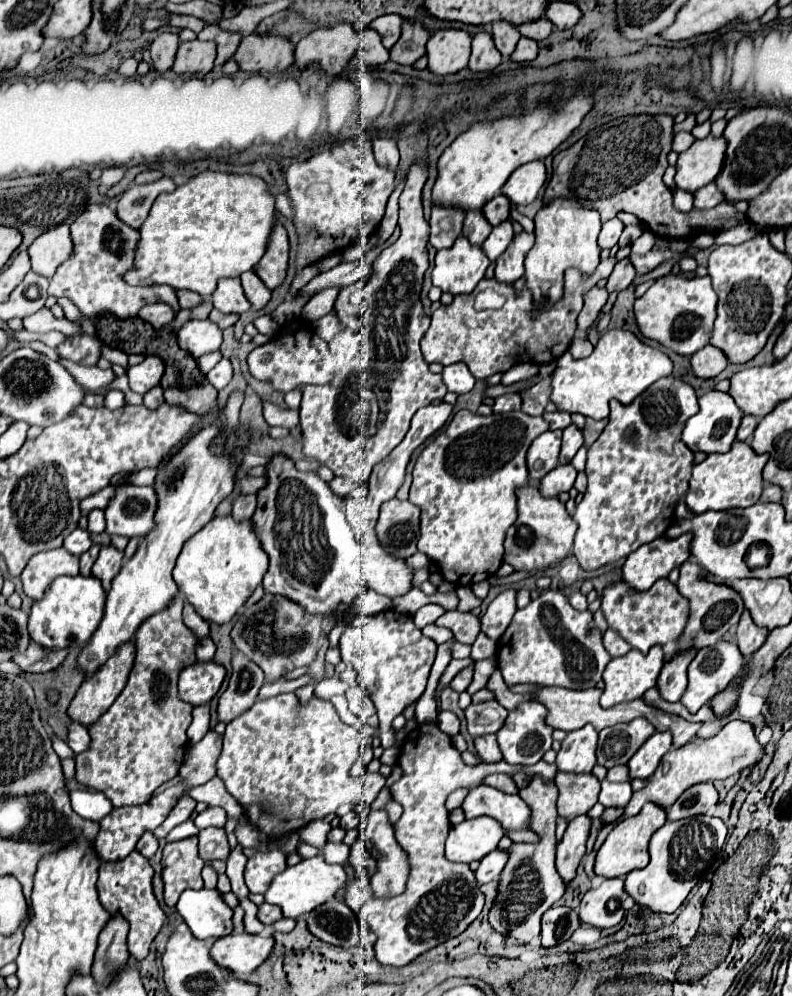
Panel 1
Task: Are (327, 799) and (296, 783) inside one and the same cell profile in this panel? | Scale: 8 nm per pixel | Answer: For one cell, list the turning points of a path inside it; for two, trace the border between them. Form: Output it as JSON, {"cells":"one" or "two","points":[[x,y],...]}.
{"cells":"one","points":[[328,797]]}

